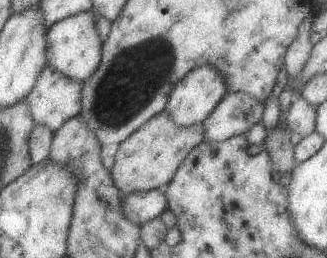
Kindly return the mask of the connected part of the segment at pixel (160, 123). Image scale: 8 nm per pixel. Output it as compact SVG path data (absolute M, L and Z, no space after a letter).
M167 110L151 118L137 133L119 146L113 175L124 195L152 190L164 190L172 184L186 157L206 140L203 122L192 126L178 126Z

